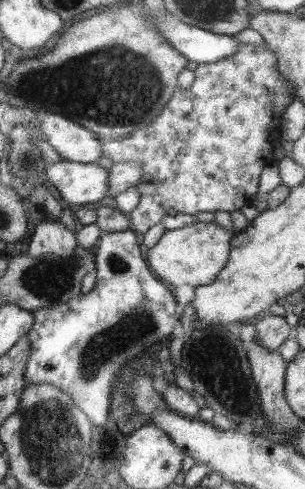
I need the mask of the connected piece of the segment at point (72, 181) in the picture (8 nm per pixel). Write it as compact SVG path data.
M60 160L48 165L47 184L51 183L58 189L62 199L76 205L96 203L108 195L109 170L96 162L74 163Z

